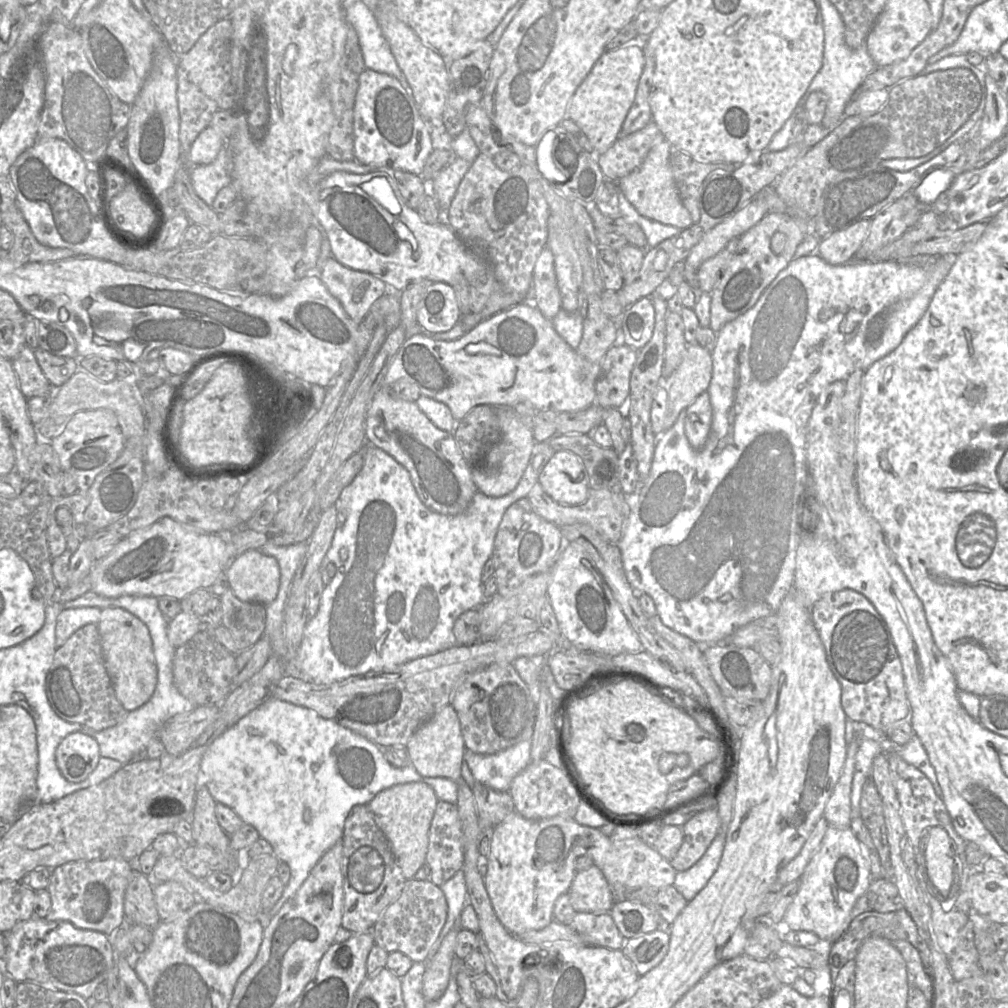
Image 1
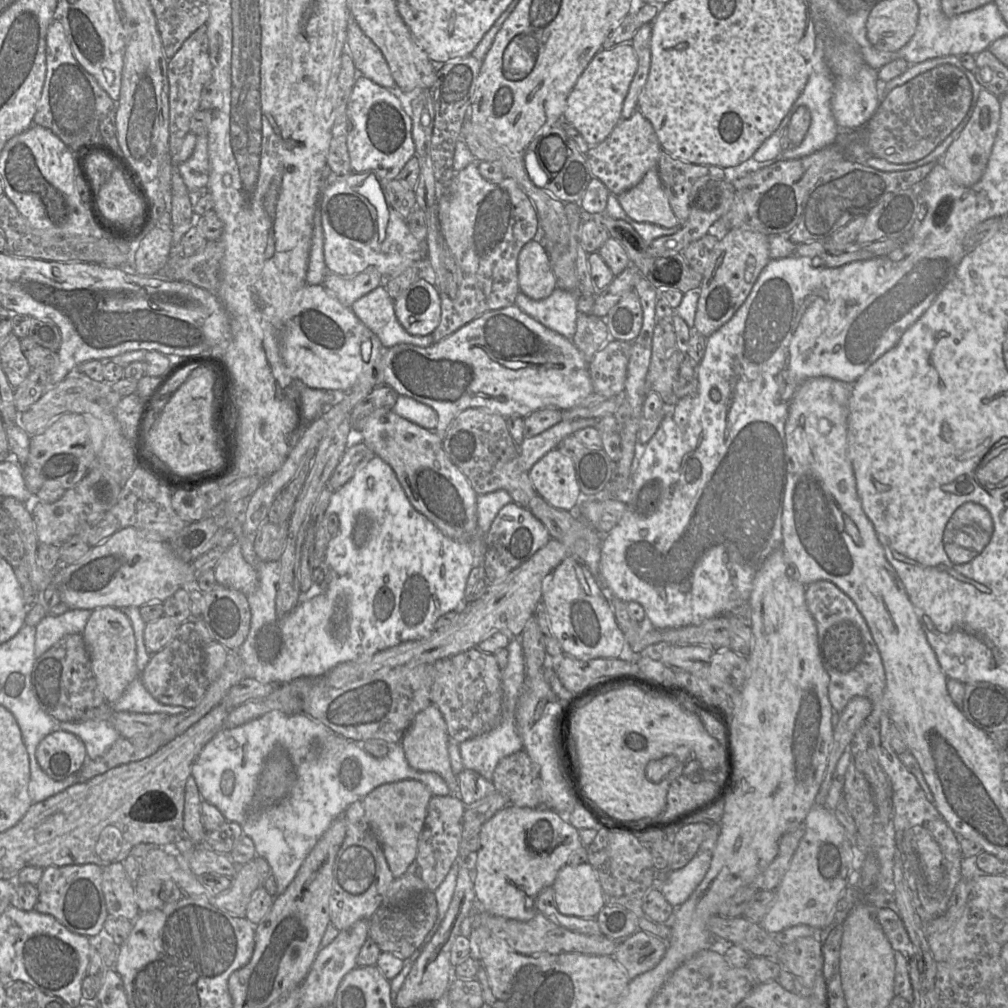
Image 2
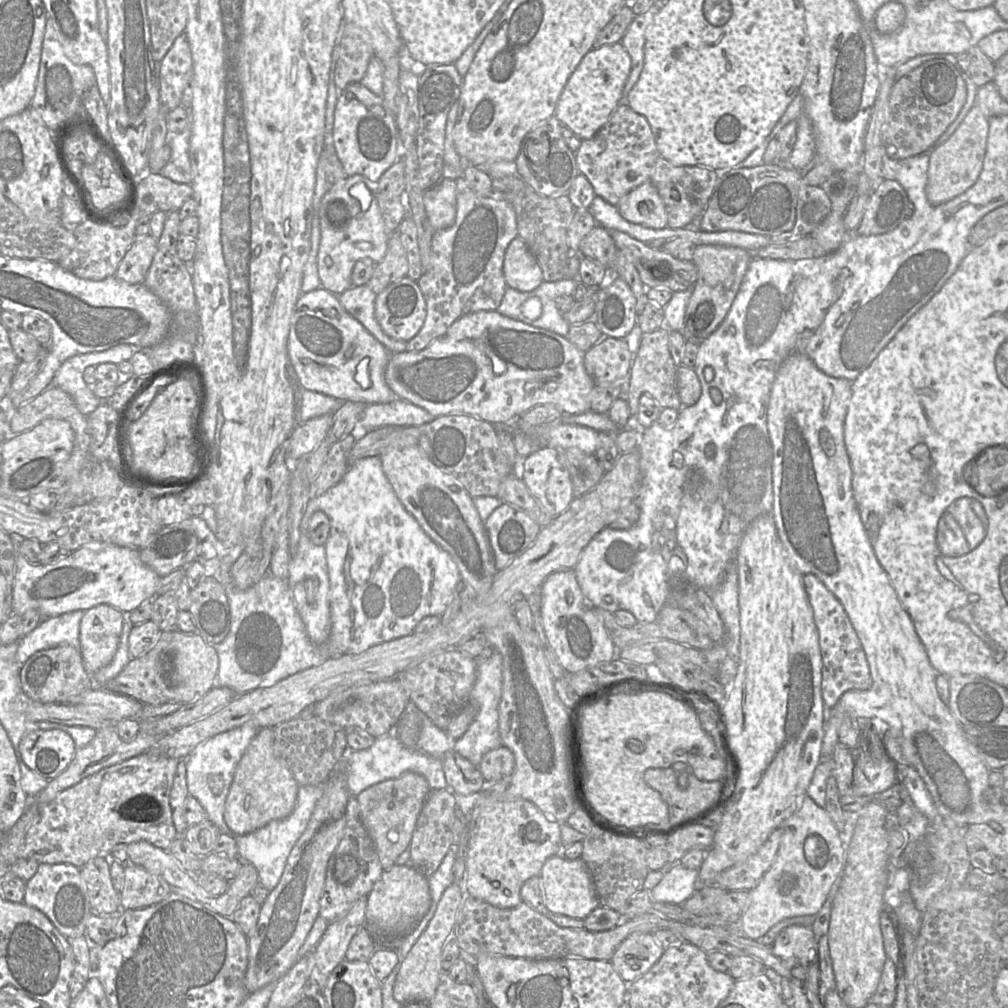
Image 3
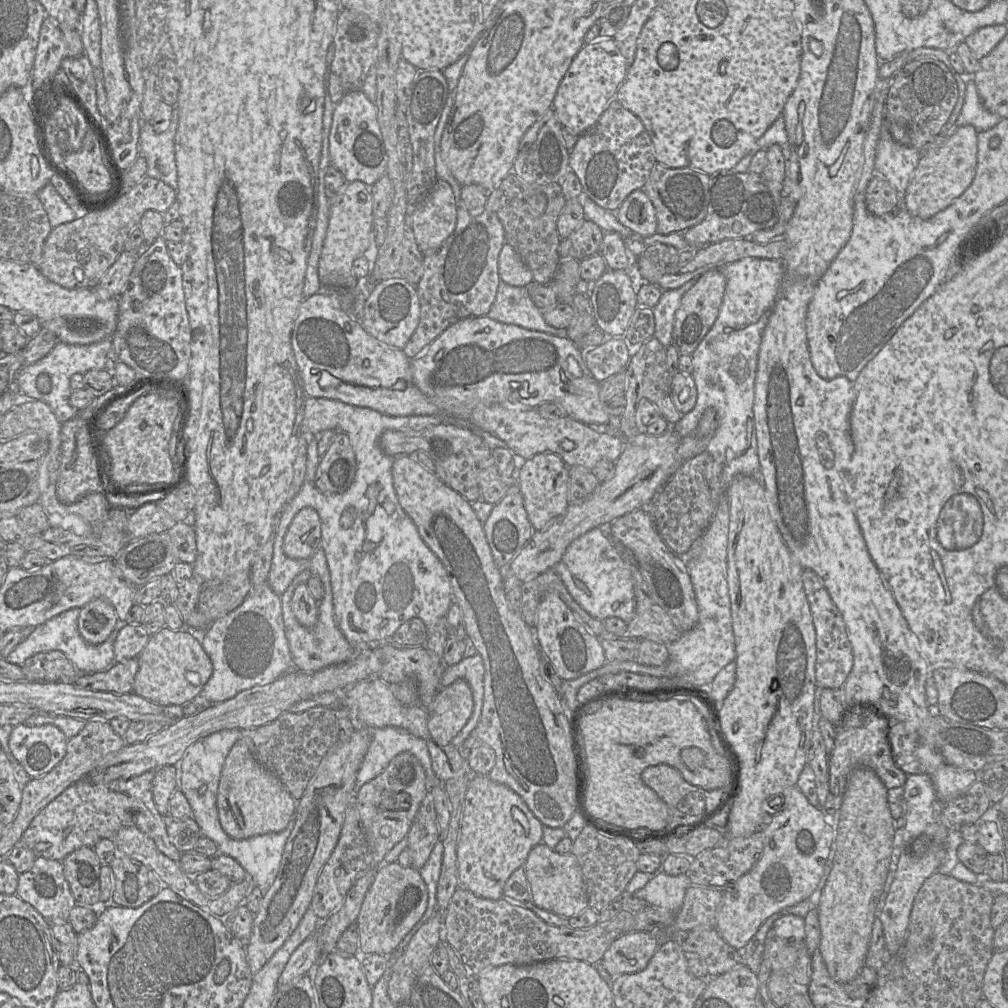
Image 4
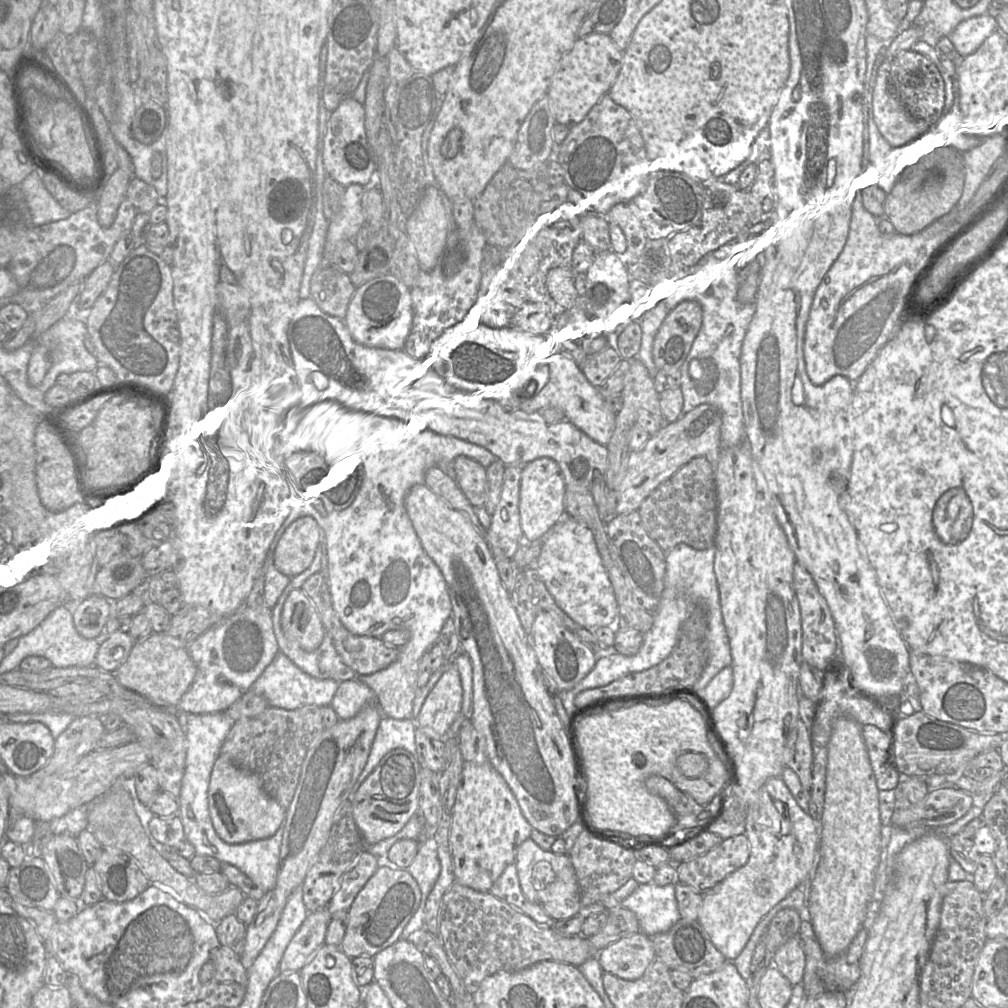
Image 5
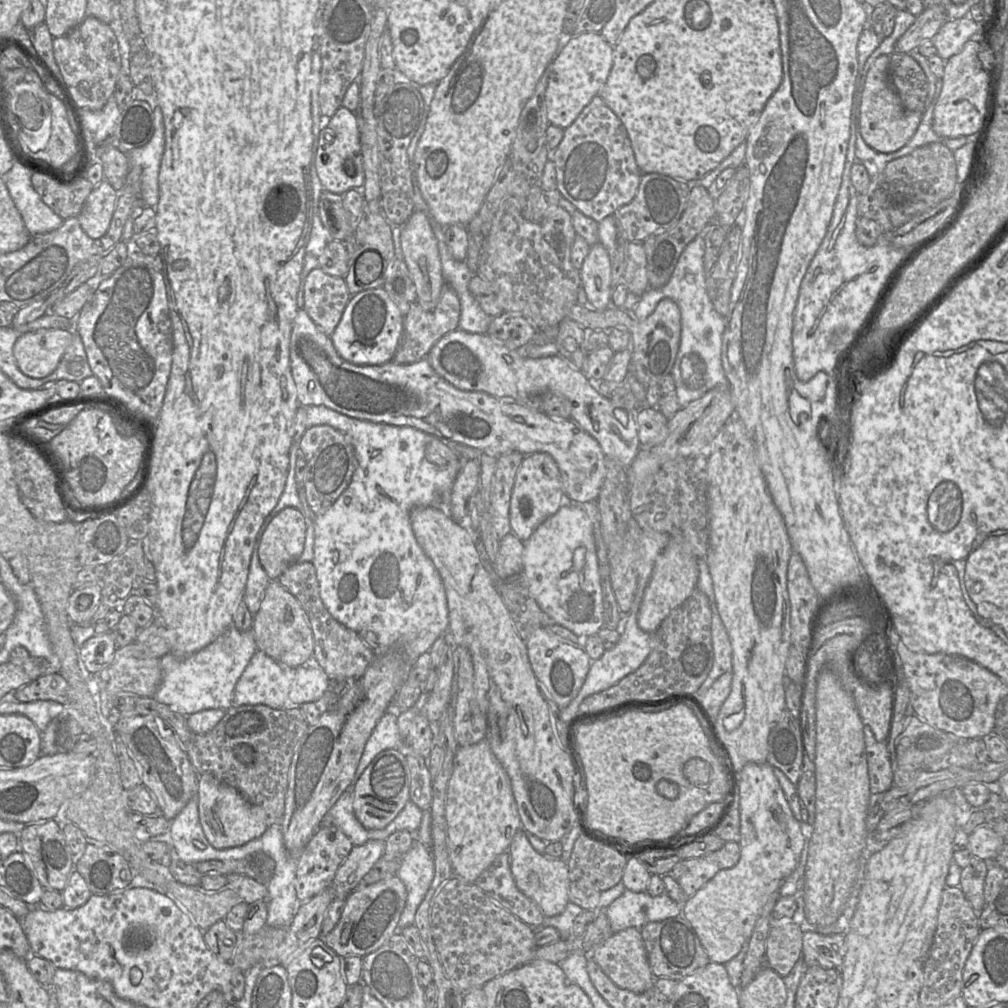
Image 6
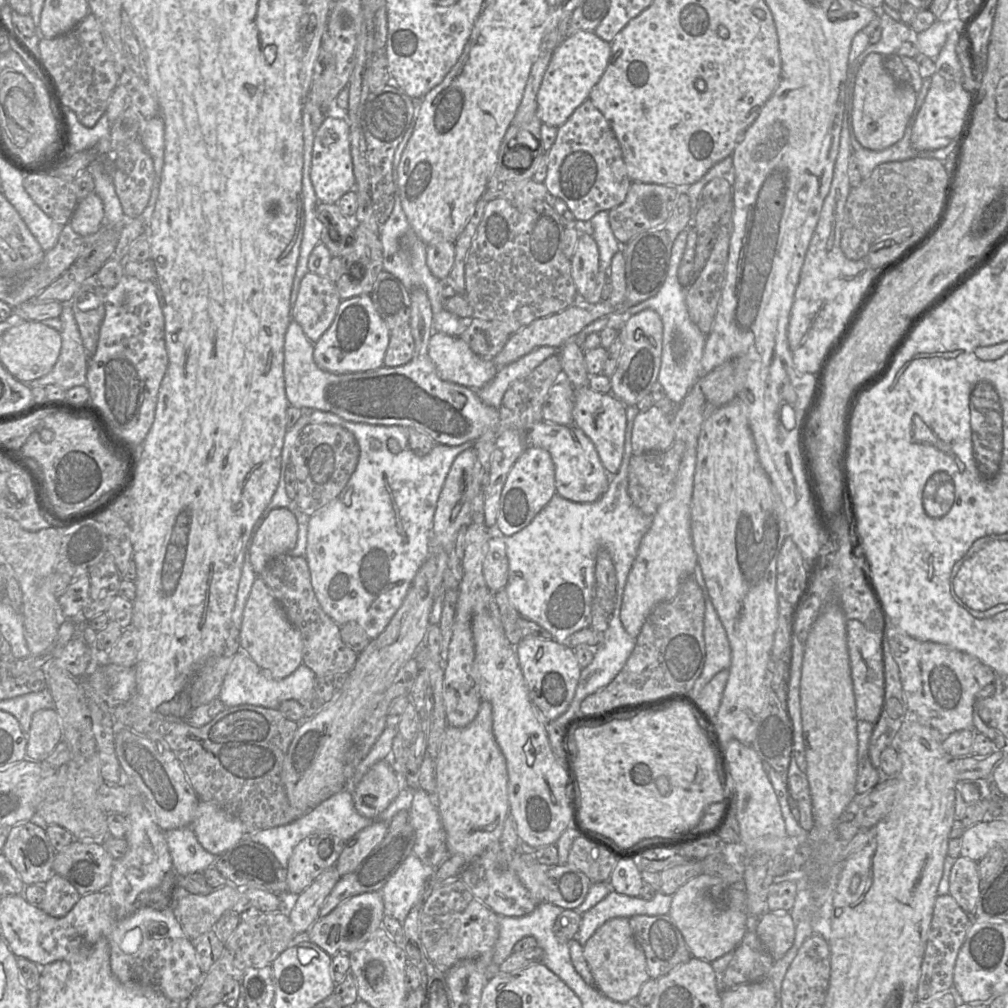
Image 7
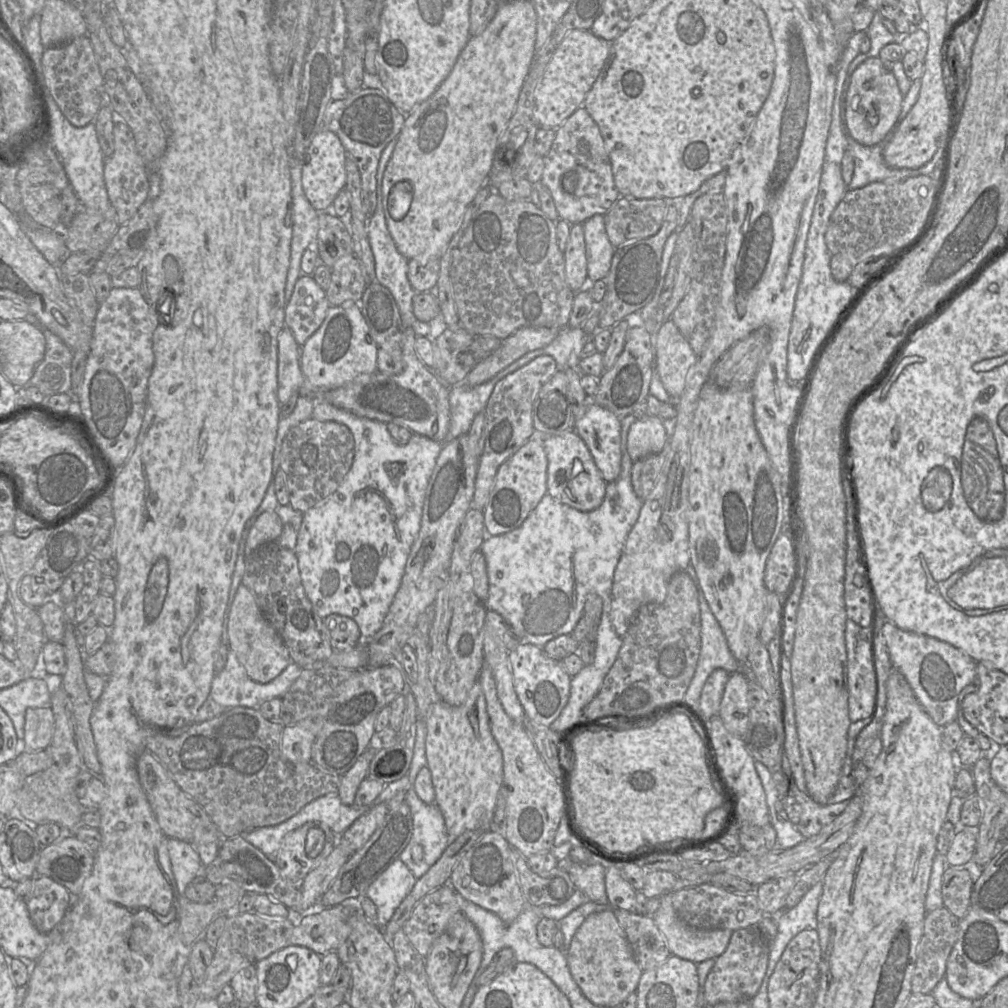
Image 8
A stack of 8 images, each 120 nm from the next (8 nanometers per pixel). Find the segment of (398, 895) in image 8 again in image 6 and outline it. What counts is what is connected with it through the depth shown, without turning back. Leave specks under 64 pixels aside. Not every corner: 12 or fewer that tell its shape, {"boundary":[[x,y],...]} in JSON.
{"boundary":[[415,838],[396,874],[408,892],[398,929],[414,925],[432,884],[431,849]]}

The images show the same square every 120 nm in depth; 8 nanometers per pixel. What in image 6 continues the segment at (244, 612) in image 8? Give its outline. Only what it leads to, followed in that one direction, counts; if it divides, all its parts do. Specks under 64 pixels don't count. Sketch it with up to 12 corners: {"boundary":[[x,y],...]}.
{"boundary":[[277,580],[250,630],[259,651],[287,666],[313,656],[299,601]]}

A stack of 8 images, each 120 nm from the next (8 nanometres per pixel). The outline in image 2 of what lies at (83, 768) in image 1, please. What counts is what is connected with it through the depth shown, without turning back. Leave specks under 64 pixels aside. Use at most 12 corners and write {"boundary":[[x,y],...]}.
{"boundary":[[58,730],[36,749],[54,780],[77,774],[88,760],[76,735]]}

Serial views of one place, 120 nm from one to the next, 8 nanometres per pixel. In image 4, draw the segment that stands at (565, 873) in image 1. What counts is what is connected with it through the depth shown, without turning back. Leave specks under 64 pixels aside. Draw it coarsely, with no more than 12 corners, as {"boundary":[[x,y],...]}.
{"boundary":[[473,773],[457,843],[461,887],[503,898],[542,842],[520,795]]}

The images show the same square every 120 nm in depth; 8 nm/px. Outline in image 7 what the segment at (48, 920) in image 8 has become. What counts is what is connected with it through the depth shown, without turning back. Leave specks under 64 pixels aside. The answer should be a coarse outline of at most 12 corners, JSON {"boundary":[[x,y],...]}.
{"boundary":[[57,874],[44,884],[37,906],[55,918],[66,916],[82,897]]}

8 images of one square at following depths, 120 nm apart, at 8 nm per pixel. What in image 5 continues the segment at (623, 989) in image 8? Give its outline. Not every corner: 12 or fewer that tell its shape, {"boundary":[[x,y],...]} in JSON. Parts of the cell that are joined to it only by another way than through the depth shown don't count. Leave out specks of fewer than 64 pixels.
{"boundary":[[638,932],[596,958],[604,972],[633,981],[656,957],[651,937]]}

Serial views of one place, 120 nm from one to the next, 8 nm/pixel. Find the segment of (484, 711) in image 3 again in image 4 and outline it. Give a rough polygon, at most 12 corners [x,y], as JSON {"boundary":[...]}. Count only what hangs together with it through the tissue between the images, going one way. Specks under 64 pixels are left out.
{"boundary":[[480,654],[445,668],[441,688],[465,680],[474,708],[452,739],[458,748],[477,726],[484,697],[484,663]]}

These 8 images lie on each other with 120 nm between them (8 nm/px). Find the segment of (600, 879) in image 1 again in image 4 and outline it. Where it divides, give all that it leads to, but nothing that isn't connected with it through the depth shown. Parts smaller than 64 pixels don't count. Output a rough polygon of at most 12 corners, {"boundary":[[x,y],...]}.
{"boundary":[[543,842],[524,866],[533,901],[571,918],[589,908],[573,854]]}

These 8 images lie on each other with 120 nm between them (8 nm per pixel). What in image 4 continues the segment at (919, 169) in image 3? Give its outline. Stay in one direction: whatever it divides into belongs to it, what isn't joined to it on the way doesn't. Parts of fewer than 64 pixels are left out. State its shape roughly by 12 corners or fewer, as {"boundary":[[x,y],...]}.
{"boundary":[[885,118],[875,172],[903,196],[921,154],[900,144]]}

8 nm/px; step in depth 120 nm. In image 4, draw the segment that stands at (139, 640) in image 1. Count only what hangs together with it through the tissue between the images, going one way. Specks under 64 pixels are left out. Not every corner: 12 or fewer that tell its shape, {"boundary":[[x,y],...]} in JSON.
{"boundary":[[94,599],[80,608],[78,630],[97,645],[117,620],[110,602]]}

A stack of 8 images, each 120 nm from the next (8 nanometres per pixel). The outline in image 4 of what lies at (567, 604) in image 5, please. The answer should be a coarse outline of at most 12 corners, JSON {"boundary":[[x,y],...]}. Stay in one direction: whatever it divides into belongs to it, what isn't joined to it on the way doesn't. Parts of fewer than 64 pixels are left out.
{"boundary":[[601,528],[553,570],[592,617],[635,612],[632,557]]}

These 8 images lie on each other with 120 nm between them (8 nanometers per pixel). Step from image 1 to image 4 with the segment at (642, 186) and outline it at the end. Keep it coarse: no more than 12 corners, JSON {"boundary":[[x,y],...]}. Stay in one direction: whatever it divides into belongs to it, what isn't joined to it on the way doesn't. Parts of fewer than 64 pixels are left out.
{"boundary":[[643,189],[614,212],[642,237],[657,233],[656,211]]}

